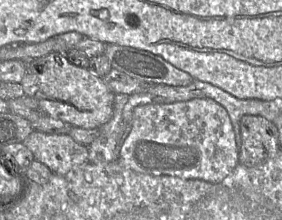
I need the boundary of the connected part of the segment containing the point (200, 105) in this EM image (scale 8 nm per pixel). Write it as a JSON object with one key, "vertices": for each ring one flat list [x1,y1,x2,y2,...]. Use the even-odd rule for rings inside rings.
{"vertices":[[191,99,168,104,144,104,135,107,132,128,121,147,119,161,128,168,143,174,220,182,239,164,239,149,226,109,212,99]]}

